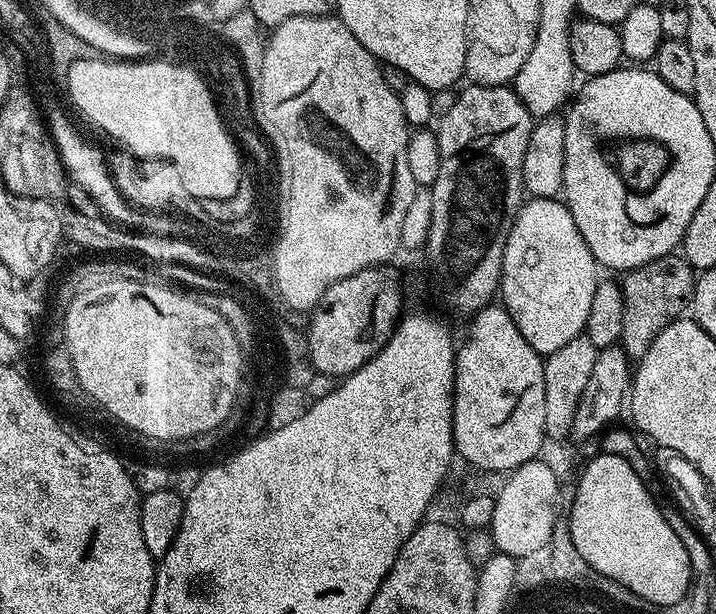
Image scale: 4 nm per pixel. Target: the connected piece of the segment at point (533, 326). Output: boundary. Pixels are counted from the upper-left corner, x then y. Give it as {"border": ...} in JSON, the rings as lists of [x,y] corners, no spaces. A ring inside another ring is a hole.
{"border":[[[532,198],[521,207],[506,238],[498,296],[504,299],[502,307],[514,318],[514,326],[522,330],[522,338],[541,357],[562,350],[566,342],[583,333],[598,283],[596,271],[594,254],[578,234],[567,203],[556,198]]]}

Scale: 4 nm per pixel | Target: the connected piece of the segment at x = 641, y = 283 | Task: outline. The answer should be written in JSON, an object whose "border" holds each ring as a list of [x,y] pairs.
{"border":[[[669,254],[662,258],[654,258],[654,262],[646,262],[642,266],[631,269],[628,276],[622,280],[624,289],[624,305],[622,306],[622,334],[619,347],[624,349],[629,358],[639,358],[646,354],[648,347],[654,342],[654,338],[671,320],[681,319],[686,309],[692,303],[695,294],[695,286],[698,277],[697,269],[690,266],[690,262],[683,254]]]}

